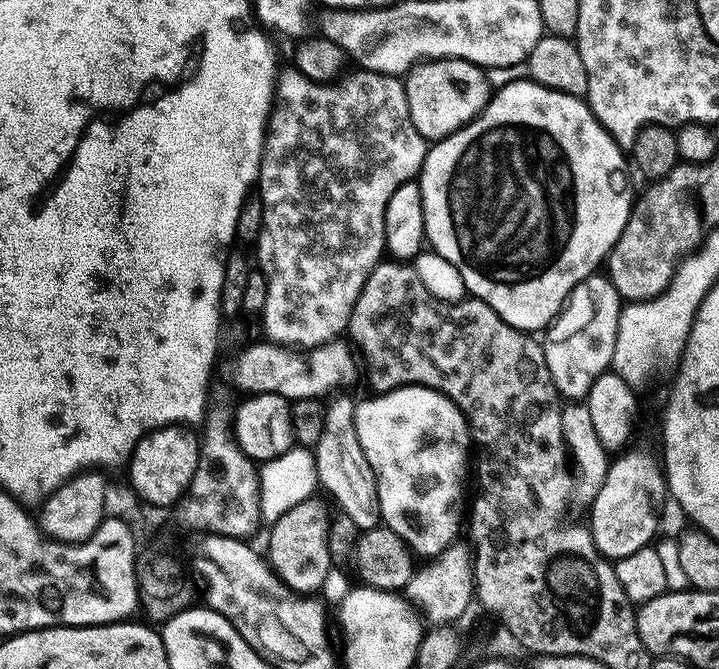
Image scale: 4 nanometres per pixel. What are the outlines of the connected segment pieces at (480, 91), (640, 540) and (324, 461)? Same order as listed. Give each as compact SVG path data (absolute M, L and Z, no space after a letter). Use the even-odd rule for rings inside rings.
M425 60L408 69L403 77L410 122L429 142L444 140L484 111L490 99L485 69L465 60Z
M632 451L617 455L609 463L602 490L598 490L590 505L594 546L598 546L604 559L613 562L626 558L626 554L634 554L634 550L649 547L657 539L656 508L652 505L652 496L658 495L660 488L662 492L666 477L657 457L655 460L648 452Z
M340 394L336 401L324 410L324 430L321 440L314 447L317 460L319 487L328 491L336 499L339 511L354 522L357 529L367 530L381 527L380 507L378 506L378 490L374 470L370 470L370 462L366 462L366 454L362 454L362 446L358 442L358 434L354 426L356 404L348 394Z

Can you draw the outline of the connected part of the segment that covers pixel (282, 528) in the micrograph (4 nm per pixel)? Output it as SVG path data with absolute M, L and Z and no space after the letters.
M319 498L299 502L292 510L282 514L270 524L272 533L268 536L266 559L285 584L295 592L312 594L324 584L328 571L334 568L328 549L328 508Z

